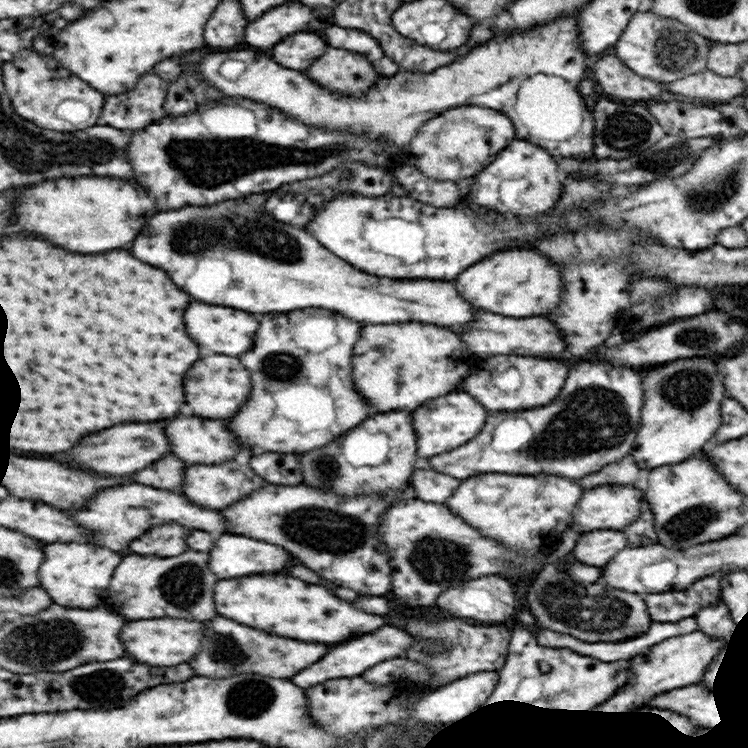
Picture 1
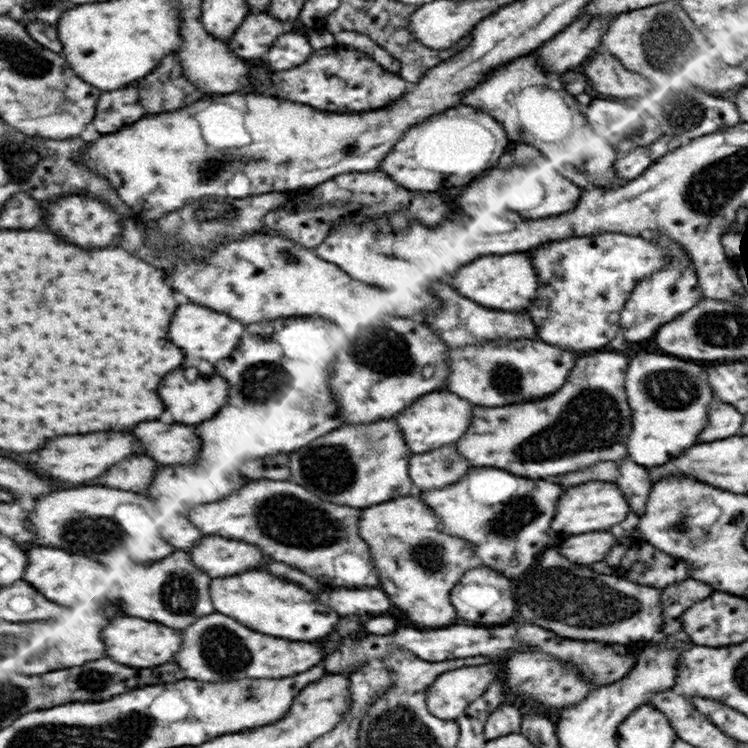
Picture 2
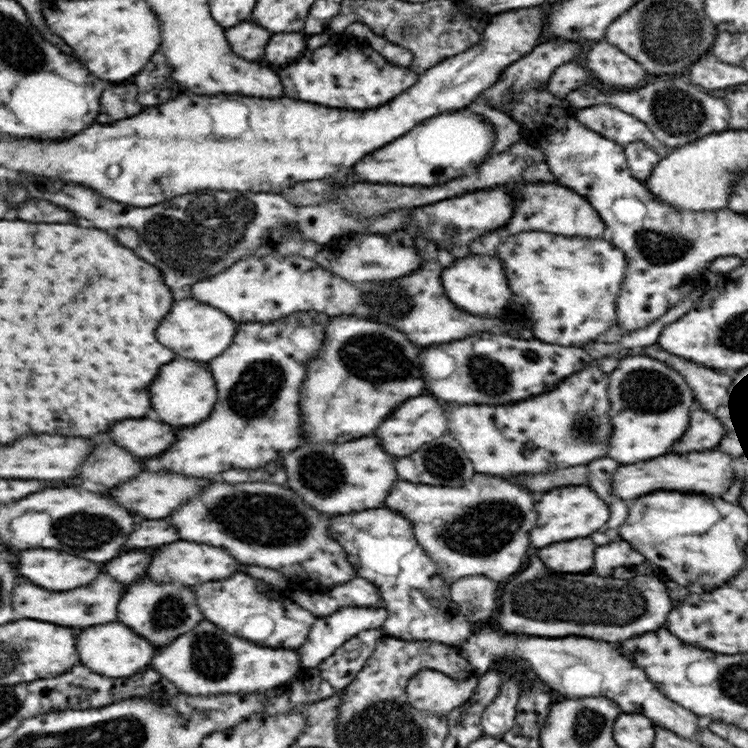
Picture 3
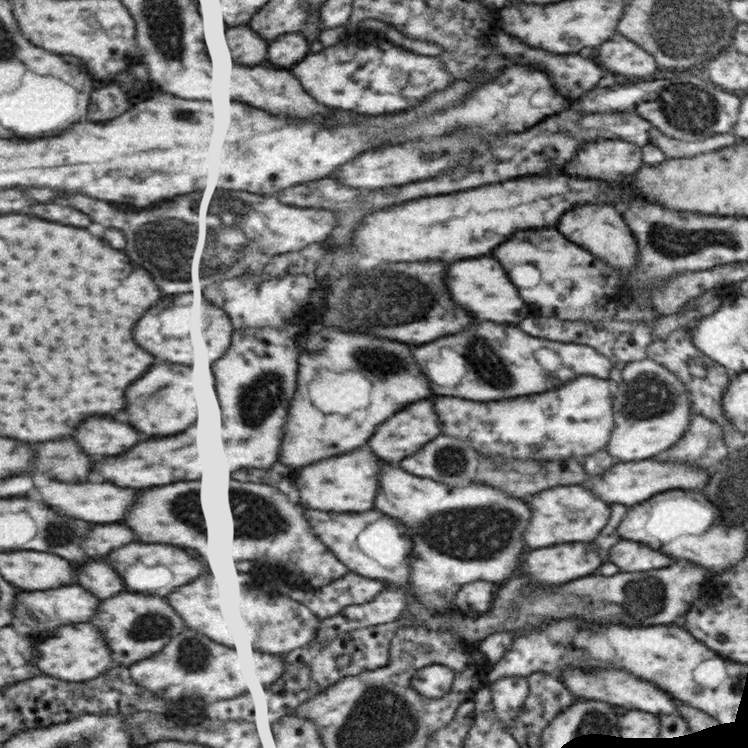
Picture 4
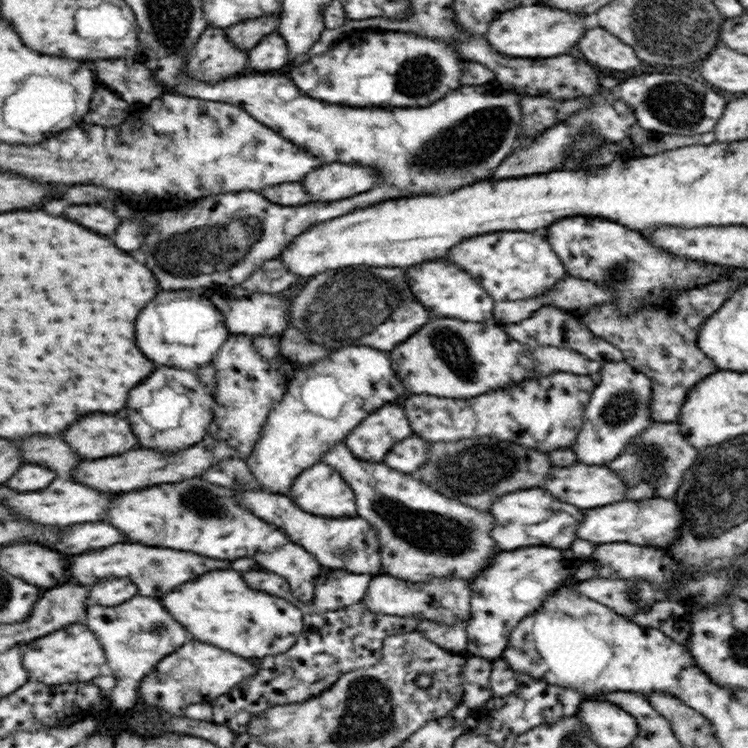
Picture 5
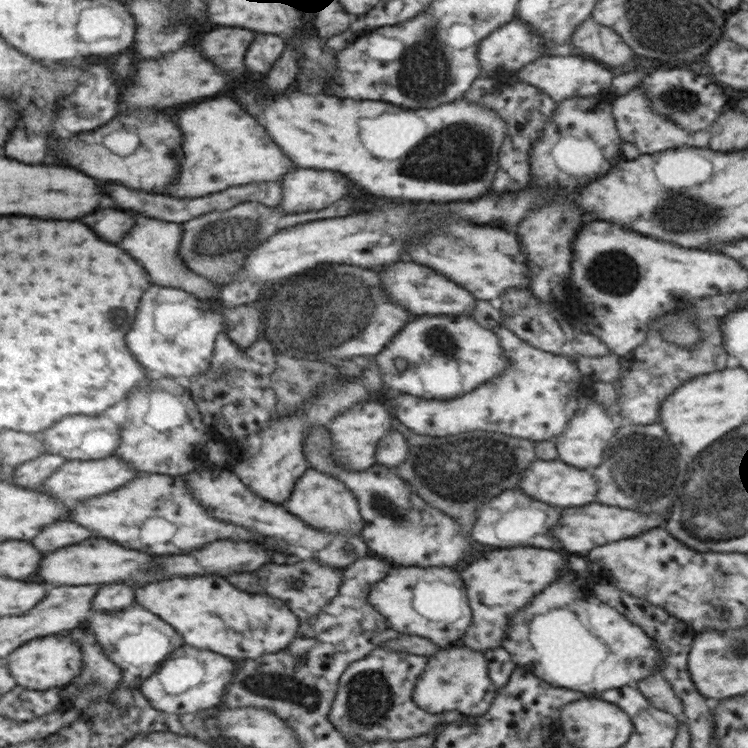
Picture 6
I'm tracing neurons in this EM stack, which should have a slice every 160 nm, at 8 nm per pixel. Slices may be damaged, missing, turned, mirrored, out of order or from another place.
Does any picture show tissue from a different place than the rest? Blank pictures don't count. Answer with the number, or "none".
none

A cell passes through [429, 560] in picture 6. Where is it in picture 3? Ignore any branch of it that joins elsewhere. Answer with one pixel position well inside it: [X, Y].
[480, 529]

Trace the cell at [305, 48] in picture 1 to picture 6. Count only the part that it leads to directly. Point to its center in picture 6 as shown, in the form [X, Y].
[267, 51]

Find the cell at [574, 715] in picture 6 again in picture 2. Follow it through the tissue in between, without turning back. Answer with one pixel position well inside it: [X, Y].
[646, 734]

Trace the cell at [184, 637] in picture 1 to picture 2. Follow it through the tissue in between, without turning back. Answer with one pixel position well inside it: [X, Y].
[133, 642]

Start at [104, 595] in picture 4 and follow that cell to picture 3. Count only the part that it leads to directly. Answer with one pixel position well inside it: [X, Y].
[128, 569]

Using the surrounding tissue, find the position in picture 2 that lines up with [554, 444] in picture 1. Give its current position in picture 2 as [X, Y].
[558, 441]

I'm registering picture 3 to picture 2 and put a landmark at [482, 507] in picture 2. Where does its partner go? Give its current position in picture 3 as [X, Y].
[478, 510]

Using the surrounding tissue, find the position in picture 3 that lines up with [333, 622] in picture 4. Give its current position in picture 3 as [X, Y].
[326, 622]

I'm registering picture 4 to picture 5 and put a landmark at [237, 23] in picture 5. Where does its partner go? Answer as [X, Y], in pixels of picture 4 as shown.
[246, 22]

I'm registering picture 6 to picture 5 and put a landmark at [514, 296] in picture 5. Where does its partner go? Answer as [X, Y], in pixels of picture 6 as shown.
[514, 296]

